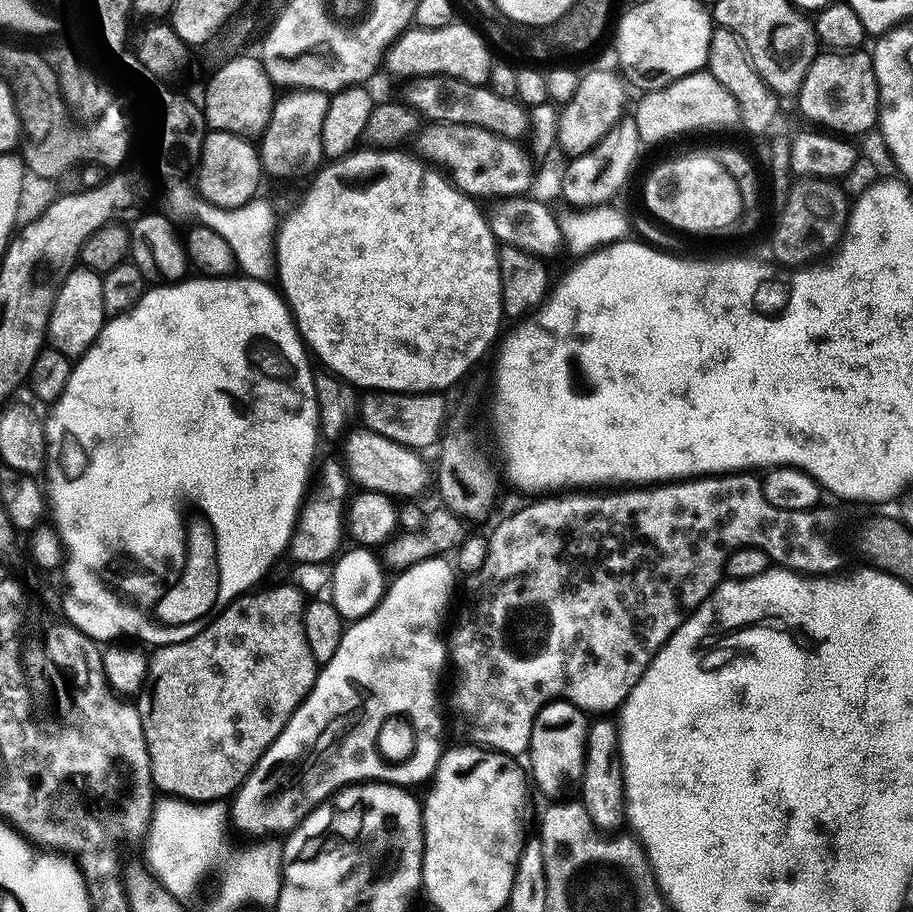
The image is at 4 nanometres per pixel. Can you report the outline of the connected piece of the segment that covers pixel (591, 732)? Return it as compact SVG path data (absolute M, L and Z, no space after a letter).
M596 718L588 725L588 741L584 747L584 776L578 785L579 799L586 814L601 833L612 834L626 820L624 806L624 767L620 764L620 734L615 723L608 718Z

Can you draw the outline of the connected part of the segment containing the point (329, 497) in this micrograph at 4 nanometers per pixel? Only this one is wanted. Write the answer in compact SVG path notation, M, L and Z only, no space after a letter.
M339 459L328 460L324 465L322 464L318 468L318 474L320 470L320 477L317 480L315 477L310 491L305 495L299 507L298 519L295 522L295 527L291 532L291 539L286 547L287 555L289 557L292 555L294 558L293 561L302 564L324 564L325 562L331 561L342 548L342 545L340 545L340 532L342 536L346 528L346 518L342 513L342 507L345 505L348 496L346 492L348 488L350 489L350 481L345 473L343 463Z

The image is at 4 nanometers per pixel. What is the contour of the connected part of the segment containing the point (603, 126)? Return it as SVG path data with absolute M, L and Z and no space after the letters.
M592 68L581 75L574 98L559 109L557 118L557 138L555 143L568 158L586 154L625 115L624 88L626 84L615 71L608 68Z

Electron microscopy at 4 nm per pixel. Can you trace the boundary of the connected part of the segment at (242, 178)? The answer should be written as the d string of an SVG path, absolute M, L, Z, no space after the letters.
M209 131L204 138L204 149L200 151L198 169L200 168L199 193L209 205L216 210L237 208L250 202L257 195L262 177L260 150L251 144L247 135L238 132Z

